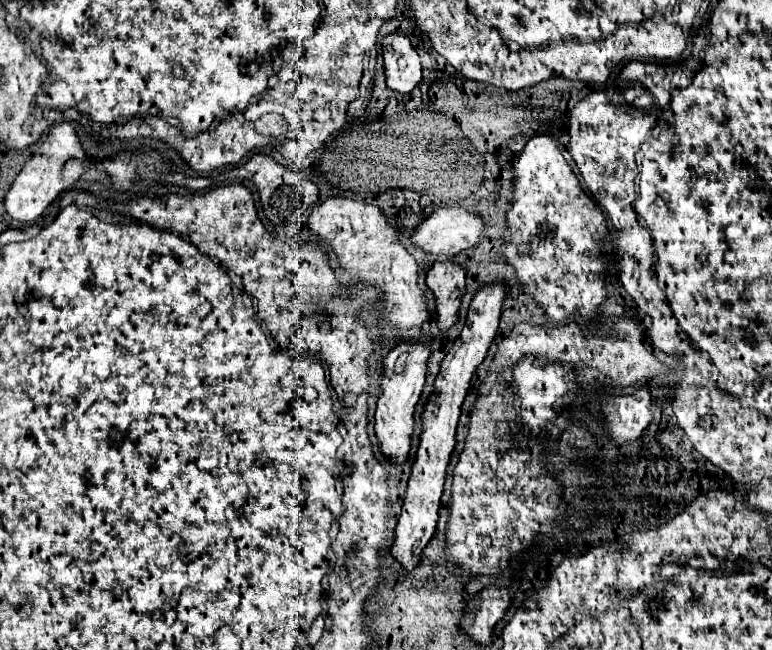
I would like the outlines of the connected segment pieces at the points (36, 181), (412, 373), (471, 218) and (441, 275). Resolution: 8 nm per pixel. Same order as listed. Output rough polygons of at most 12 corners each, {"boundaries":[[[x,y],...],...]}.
{"boundaries":[[[53,124],[5,194],[13,220],[33,222],[63,194],[67,162],[83,166],[73,126]],[[431,346],[383,358],[375,436],[385,462],[409,458]],[[437,208],[411,244],[437,260],[477,244],[485,220],[463,208]],[[435,262],[427,286],[443,334],[457,324],[465,270]]]}

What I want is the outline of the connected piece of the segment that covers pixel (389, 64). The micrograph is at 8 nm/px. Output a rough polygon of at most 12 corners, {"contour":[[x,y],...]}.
{"contour":[[389,34],[381,48],[387,86],[409,94],[421,82],[411,40]]}

